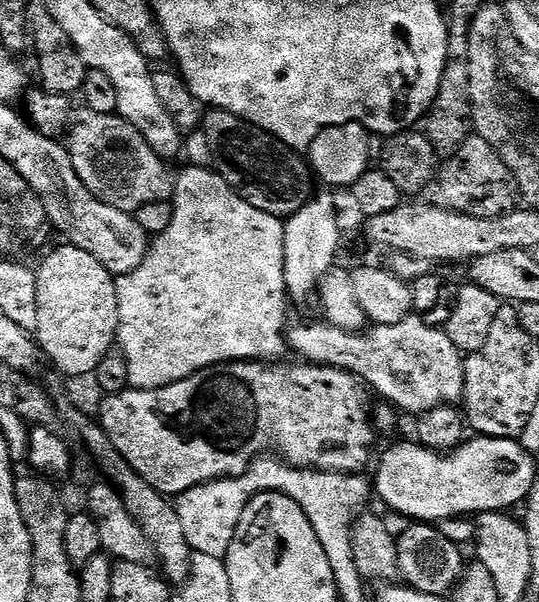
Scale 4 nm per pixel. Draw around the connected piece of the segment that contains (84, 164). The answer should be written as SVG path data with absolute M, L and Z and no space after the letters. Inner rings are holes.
M86 111L80 113L80 117L78 114L77 120L69 130L65 144L73 159L73 171L77 171L81 183L85 183L85 187L89 187L89 191L97 195L101 203L109 203L109 207L117 207L133 215L141 207L145 207L145 203L171 201L174 198L175 177L173 173L163 166L166 165L164 158L149 147L149 143L143 138L141 131L137 131L137 127L130 125L118 113L109 115L97 115Z

